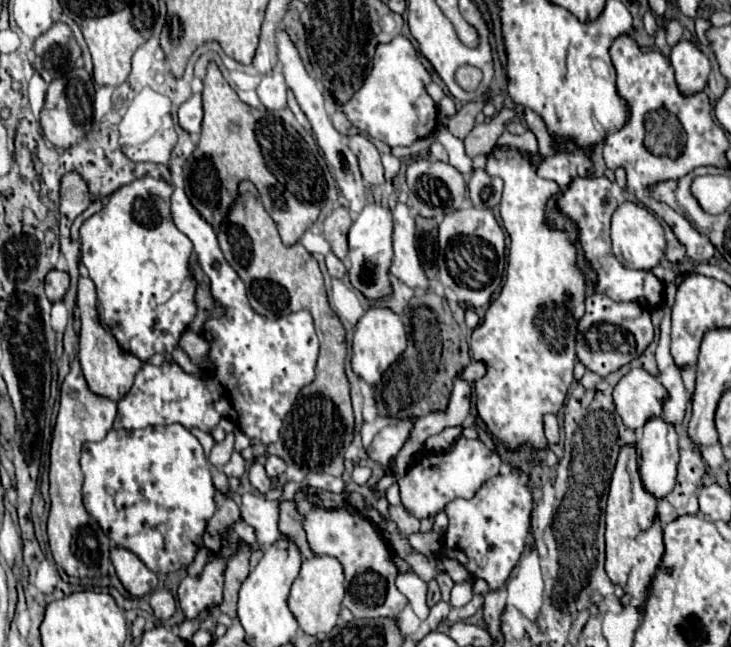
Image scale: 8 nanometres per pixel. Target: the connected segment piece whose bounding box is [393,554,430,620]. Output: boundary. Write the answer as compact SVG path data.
M393 554L393 564L397 568L397 588L405 594L405 598L409 600L411 608L415 610L415 614L421 620L425 620L430 612L430 608L427 606L427 602L425 602L427 584L415 574L411 564L407 560L403 560L401 556Z

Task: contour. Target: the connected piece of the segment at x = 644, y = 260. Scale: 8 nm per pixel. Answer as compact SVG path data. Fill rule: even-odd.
M623 202L613 214L611 220L611 242L613 242L613 254L623 260L625 268L631 270L651 270L659 264L659 260L665 254L665 236L663 226L659 220L643 206L637 206L633 202Z

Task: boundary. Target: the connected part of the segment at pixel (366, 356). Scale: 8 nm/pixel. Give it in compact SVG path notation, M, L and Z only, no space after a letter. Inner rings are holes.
M371 306L355 326L353 356L351 356L353 372L357 376L361 376L369 386L373 386L381 380L383 372L399 358L399 354L405 350L405 346L407 346L407 334L405 334L399 314L395 314L391 308Z

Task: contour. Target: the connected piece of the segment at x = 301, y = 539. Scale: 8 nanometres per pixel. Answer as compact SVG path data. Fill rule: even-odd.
M281 508L279 514L279 526L281 526L281 534L283 536L291 536L291 540L295 540L295 544L299 544L299 550L305 558L313 556L313 550L307 542L307 534L303 528L303 514L297 508Z

